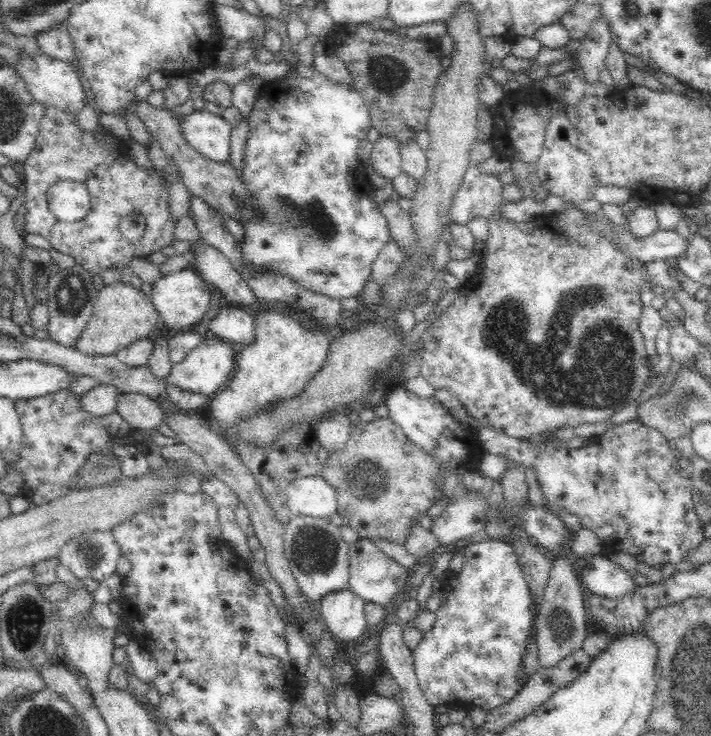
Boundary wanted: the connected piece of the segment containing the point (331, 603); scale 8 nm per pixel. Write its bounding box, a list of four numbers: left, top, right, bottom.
[319,589,370,647]

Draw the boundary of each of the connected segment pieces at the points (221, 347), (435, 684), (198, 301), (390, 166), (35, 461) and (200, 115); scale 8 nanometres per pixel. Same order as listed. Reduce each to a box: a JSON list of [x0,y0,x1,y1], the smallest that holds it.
[[162,335,236,395],[411,539,538,711],[151,269,211,333],[369,135,401,180],[12,388,114,505],[180,110,232,163]]

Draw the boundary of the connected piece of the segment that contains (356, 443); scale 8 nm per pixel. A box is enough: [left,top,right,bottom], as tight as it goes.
[319,417,446,546]

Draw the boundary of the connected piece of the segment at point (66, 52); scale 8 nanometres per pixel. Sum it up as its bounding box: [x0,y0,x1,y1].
[36,27,80,70]

